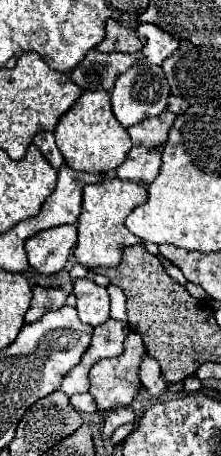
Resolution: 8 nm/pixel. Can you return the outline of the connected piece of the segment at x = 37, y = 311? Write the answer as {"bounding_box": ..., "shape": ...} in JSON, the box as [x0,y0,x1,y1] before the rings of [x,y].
{"bounding_box":[25,288,67,324],"shape":[[[33,288],[33,300],[31,300],[31,308],[25,314],[25,322],[33,324],[37,322],[45,312],[49,310],[59,310],[61,306],[65,306],[67,300],[67,292],[63,288]]]}

